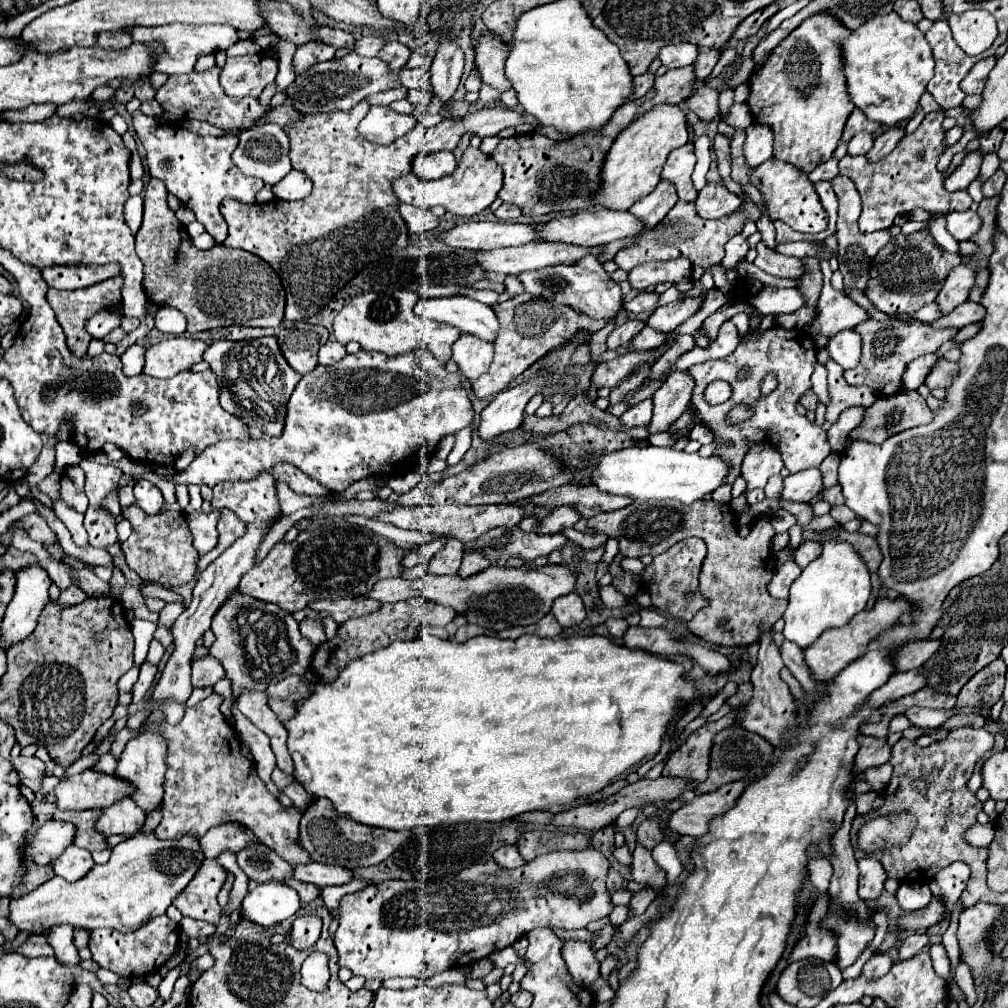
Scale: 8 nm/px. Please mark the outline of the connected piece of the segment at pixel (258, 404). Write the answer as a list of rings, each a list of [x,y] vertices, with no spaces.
[[[275,336],[253,338],[253,340],[219,340],[205,350],[205,362],[211,364],[211,370],[221,382],[221,404],[225,410],[235,414],[245,424],[257,426],[267,436],[277,436],[285,424],[285,406],[289,394],[293,394],[301,374],[297,374],[277,344]]]

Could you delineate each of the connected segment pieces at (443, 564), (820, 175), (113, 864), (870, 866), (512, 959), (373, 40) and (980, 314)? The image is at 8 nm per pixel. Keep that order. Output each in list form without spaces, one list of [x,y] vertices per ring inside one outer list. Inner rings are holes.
[[[448,539],[447,544],[431,558],[429,574],[457,574],[462,561],[464,545],[457,539]]]
[[[829,158],[827,162],[823,162],[821,166],[817,166],[811,174],[809,174],[809,180],[811,182],[819,182],[819,180],[833,180],[839,172],[837,172],[837,158]]]
[[[153,832],[135,834],[119,842],[109,862],[93,866],[85,878],[65,882],[61,876],[55,876],[37,890],[11,900],[9,920],[23,932],[43,932],[57,924],[81,926],[87,930],[115,928],[119,932],[135,932],[149,920],[165,914],[175,896],[195,876],[203,858],[199,840],[193,836],[159,840]]]
[[[875,858],[859,860],[859,894],[861,900],[875,900],[885,890],[887,874],[883,866]]]
[[[509,946],[509,948],[505,948],[505,950],[499,950],[499,952],[495,952],[493,956],[489,956],[491,960],[493,960],[493,964],[495,966],[499,966],[499,968],[505,968],[507,964],[515,964],[515,966],[519,966],[519,964],[523,964],[525,960]]]
[[[381,34],[379,36],[367,36],[367,38],[357,40],[355,52],[361,56],[377,56],[383,44],[385,44],[385,36],[381,36]]]
[[[965,302],[961,306],[957,306],[951,314],[941,316],[937,322],[933,322],[933,326],[937,328],[963,328],[967,324],[973,322],[981,322],[981,318],[985,318],[985,308],[979,302]]]

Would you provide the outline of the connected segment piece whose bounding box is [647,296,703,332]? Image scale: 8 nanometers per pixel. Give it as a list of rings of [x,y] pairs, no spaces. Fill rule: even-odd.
[[[703,296],[697,298],[683,298],[669,302],[665,306],[659,306],[647,320],[649,326],[661,332],[671,332],[677,326],[681,326],[687,318],[691,318],[699,308],[703,306]]]

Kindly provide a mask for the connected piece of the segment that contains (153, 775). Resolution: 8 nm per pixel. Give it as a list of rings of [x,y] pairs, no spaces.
[[[153,708],[145,722],[143,722],[143,730],[139,736],[135,736],[133,740],[127,742],[123,754],[121,754],[121,760],[119,760],[119,766],[115,770],[117,776],[129,780],[131,784],[135,784],[137,792],[131,796],[137,806],[141,806],[145,812],[151,812],[153,808],[157,808],[161,804],[161,798],[163,798],[163,778],[165,778],[165,740],[161,736],[161,724],[165,722],[165,712],[161,708]]]

